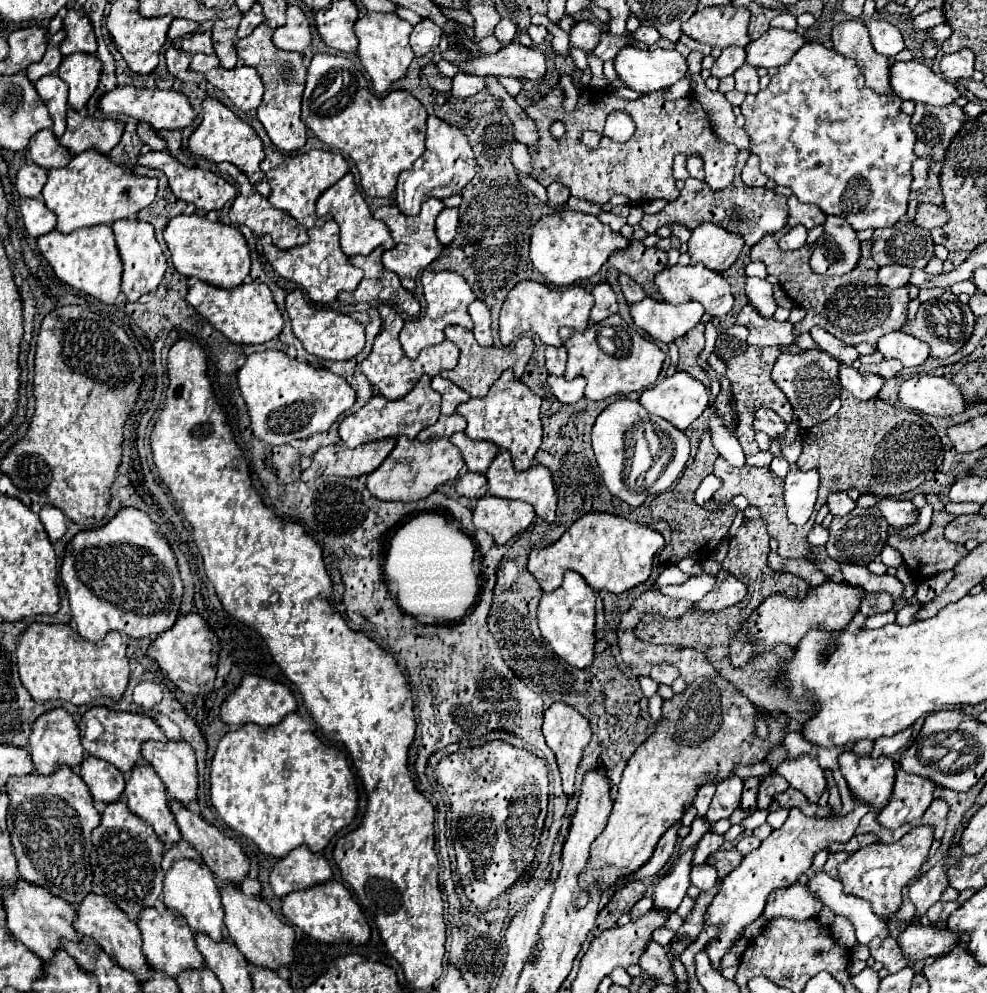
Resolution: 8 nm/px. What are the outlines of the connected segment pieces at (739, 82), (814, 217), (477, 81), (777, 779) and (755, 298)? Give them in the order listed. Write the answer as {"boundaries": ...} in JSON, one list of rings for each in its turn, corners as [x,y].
{"boundaries":[[[[743,64],[735,74],[735,88],[743,94],[757,94],[759,92],[759,76],[757,70],[749,64]]],[[[789,196],[787,206],[789,206],[789,222],[787,222],[789,226],[803,224],[809,230],[809,228],[825,222],[825,214],[815,204],[803,204],[795,196]]],[[[459,72],[455,78],[453,78],[453,88],[451,88],[451,94],[455,98],[469,98],[477,92],[483,92],[485,90],[485,82],[483,78],[479,76],[471,76],[471,74],[465,74],[465,72]]],[[[769,774],[769,776],[761,778],[759,790],[757,790],[757,808],[761,808],[761,810],[769,808],[769,804],[773,802],[773,796],[787,788],[789,788],[789,784],[779,774]]],[[[747,278],[745,294],[753,308],[757,308],[763,316],[773,316],[777,310],[775,298],[773,298],[773,286],[767,280],[761,278]]]]}

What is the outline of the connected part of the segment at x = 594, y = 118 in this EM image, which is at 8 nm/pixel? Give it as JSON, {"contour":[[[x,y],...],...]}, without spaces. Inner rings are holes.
{"contour":[[[555,86],[539,102],[533,102],[525,108],[525,112],[535,120],[539,130],[537,148],[529,150],[533,160],[531,176],[545,188],[553,182],[561,182],[571,190],[573,196],[597,204],[609,202],[609,198],[615,194],[627,196],[635,206],[643,206],[645,202],[657,198],[673,202],[680,191],[675,186],[671,166],[677,154],[685,154],[685,156],[699,156],[703,160],[707,184],[711,188],[727,188],[727,184],[731,184],[731,180],[735,178],[739,148],[715,134],[709,116],[705,114],[705,110],[701,108],[701,104],[693,94],[677,100],[667,100],[665,94],[667,88],[643,94],[641,98],[629,102],[621,98],[617,100],[611,92],[601,92],[595,98],[595,90],[593,92],[583,90],[577,108],[573,112],[565,112],[561,108],[561,88]],[[617,110],[627,112],[635,122],[635,134],[623,144],[621,142],[617,144],[603,134],[607,116]],[[553,120],[561,120],[565,124],[567,134],[563,140],[555,140],[549,134],[549,124]],[[583,130],[593,130],[603,134],[599,150],[589,152],[587,148],[583,148],[583,144],[579,142]]]}

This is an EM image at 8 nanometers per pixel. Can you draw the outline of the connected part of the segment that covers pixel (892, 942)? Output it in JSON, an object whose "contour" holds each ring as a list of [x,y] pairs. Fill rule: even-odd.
{"contour":[[[887,934],[887,938],[883,938],[883,940],[871,940],[869,952],[875,958],[875,962],[883,964],[889,970],[889,974],[895,974],[897,970],[901,970],[901,968],[905,968],[909,964],[901,956],[897,940],[891,934]]]}

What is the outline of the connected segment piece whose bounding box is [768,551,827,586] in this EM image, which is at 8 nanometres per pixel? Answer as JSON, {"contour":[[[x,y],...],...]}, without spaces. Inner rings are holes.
{"contour":[[[770,551],[768,563],[773,570],[791,573],[799,578],[803,578],[803,580],[807,580],[809,586],[819,586],[819,584],[823,584],[827,580],[827,576],[823,572],[819,572],[811,562],[805,559],[784,559],[777,552]]]}

